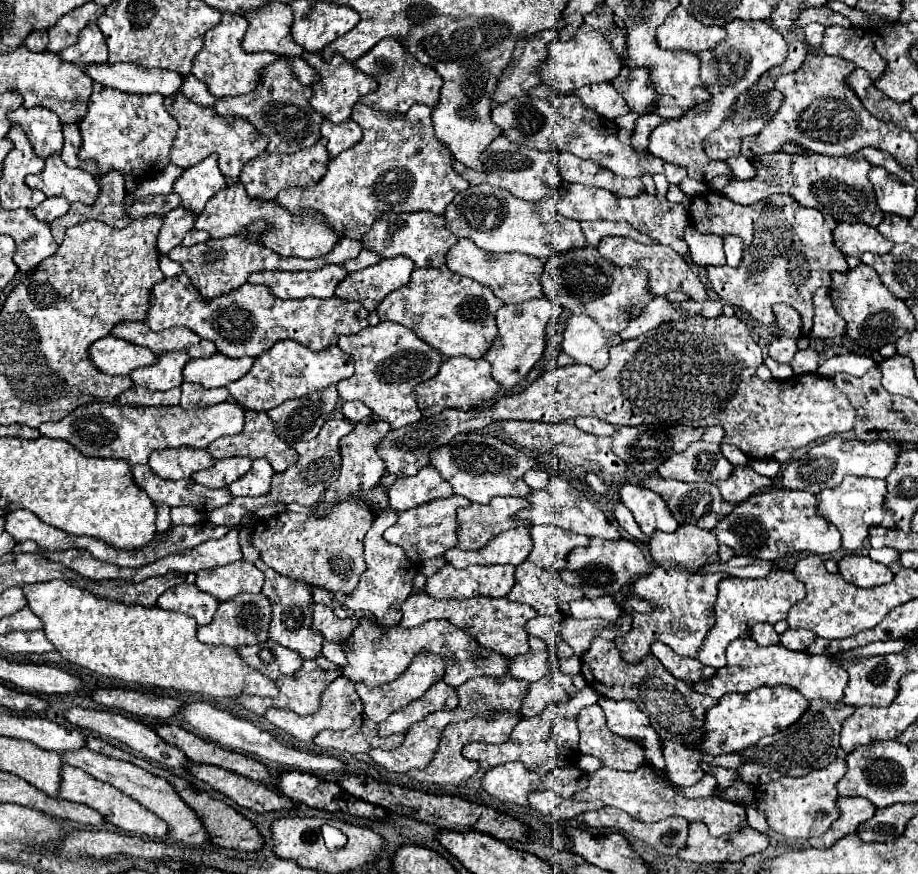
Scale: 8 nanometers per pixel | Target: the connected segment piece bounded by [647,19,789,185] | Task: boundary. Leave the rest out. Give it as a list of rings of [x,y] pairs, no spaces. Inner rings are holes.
[[[733,19],[731,23],[725,25],[725,29],[727,37],[721,43],[717,43],[715,49],[701,51],[697,55],[701,59],[701,79],[711,91],[713,99],[709,103],[701,103],[699,107],[691,109],[681,119],[669,119],[659,127],[655,127],[647,147],[649,153],[657,155],[667,163],[685,167],[691,179],[707,185],[717,175],[731,175],[731,167],[725,161],[715,161],[707,157],[703,149],[705,137],[725,123],[725,119],[731,115],[731,107],[737,95],[745,93],[767,69],[771,69],[773,65],[781,65],[787,59],[787,49],[789,49],[787,39],[765,21]]]

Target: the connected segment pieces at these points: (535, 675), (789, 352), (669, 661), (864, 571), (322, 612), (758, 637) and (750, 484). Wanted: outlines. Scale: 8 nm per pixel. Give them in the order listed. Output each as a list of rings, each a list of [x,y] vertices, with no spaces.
[[[529,637],[529,651],[525,655],[517,655],[511,659],[509,675],[515,679],[525,679],[529,683],[549,677],[553,667],[549,665],[549,647],[545,647],[543,639]]]
[[[779,335],[771,345],[769,345],[769,357],[779,361],[779,363],[791,363],[797,353],[797,339],[793,337],[783,337]]]
[[[655,641],[651,645],[651,653],[665,665],[667,671],[671,671],[677,679],[683,679],[687,683],[701,683],[701,681],[713,679],[713,675],[717,675],[717,669],[705,667],[697,659],[677,655],[661,641]]]
[[[861,555],[843,557],[839,561],[839,573],[843,575],[845,581],[863,589],[871,589],[889,583],[893,579],[893,571],[887,565],[881,565],[871,557],[861,557]]]
[[[313,603],[313,631],[321,631],[321,635],[327,639],[327,641],[335,641],[335,643],[341,643],[345,641],[353,629],[357,627],[359,619],[357,617],[347,617],[347,619],[339,619],[327,605],[317,605]]]
[[[759,623],[759,625],[755,625],[755,627],[751,629],[751,637],[753,637],[759,645],[763,645],[763,647],[769,647],[769,645],[777,645],[777,643],[779,643],[779,635],[775,633],[773,625],[769,625],[769,623]]]
[[[735,465],[733,475],[729,479],[725,479],[725,481],[717,481],[715,485],[719,487],[725,501],[741,503],[749,495],[767,489],[771,485],[771,479],[755,473],[749,465]]]

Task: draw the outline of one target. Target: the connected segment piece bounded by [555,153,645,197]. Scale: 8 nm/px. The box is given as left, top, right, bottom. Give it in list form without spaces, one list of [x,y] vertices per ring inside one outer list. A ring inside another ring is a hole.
[[[559,153],[555,159],[555,165],[563,177],[565,183],[583,183],[583,185],[593,185],[593,187],[603,187],[615,195],[621,197],[635,197],[645,191],[641,179],[621,179],[613,175],[609,169],[589,163],[587,159],[579,159],[569,153]]]

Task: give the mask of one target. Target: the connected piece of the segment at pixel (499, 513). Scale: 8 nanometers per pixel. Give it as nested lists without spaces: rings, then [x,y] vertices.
[[[497,497],[489,505],[471,503],[457,511],[459,521],[459,547],[465,551],[477,551],[487,541],[503,531],[528,526],[528,521],[513,519],[517,511],[527,509],[529,501],[519,497]]]

